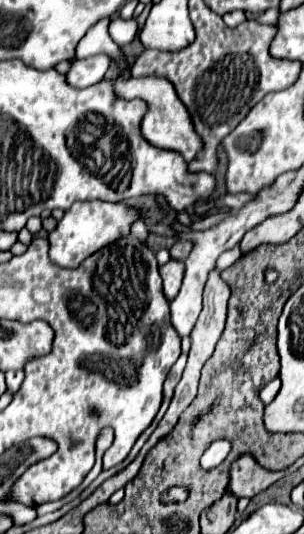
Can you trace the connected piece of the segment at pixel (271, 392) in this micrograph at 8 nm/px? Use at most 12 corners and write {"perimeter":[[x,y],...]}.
{"perimeter":[[276,377],[260,391],[264,405],[276,397],[280,379]]}

